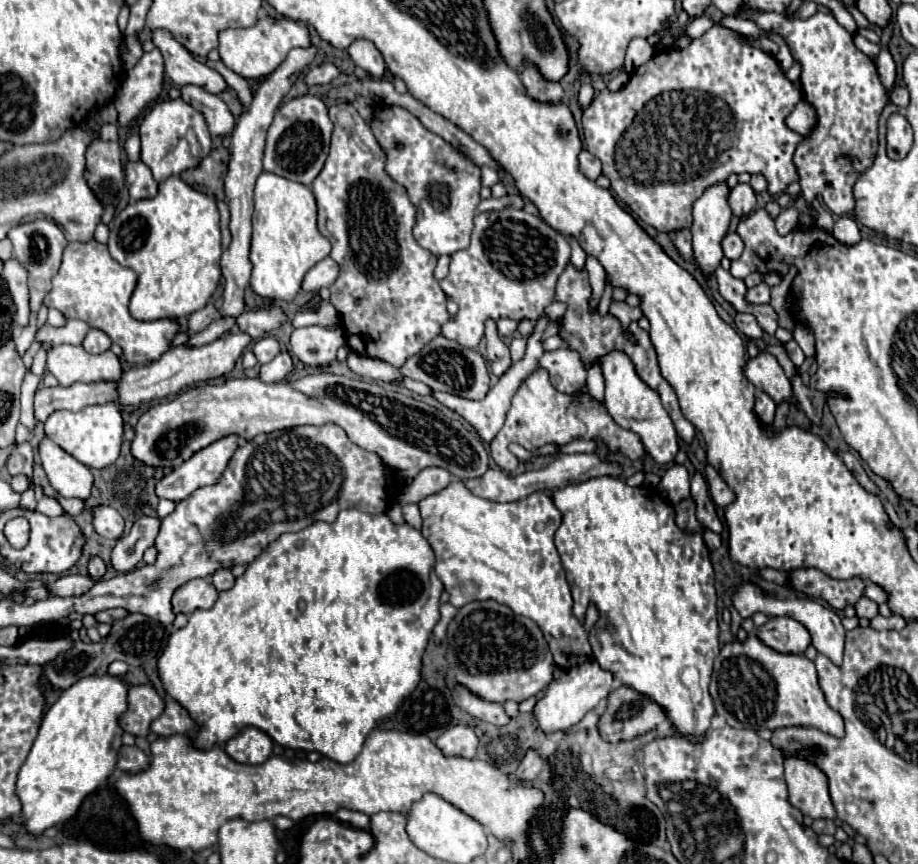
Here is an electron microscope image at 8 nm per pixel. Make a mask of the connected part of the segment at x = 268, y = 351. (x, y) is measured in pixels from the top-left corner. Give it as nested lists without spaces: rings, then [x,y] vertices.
[[[261,337],[261,339],[257,339],[257,343],[253,345],[253,349],[251,349],[253,353],[255,353],[255,357],[257,357],[257,361],[259,363],[269,363],[281,349],[279,349],[279,343],[277,343],[277,339],[275,337]]]

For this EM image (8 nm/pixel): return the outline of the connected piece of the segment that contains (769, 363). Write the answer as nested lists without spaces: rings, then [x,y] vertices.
[[[759,351],[757,357],[751,357],[745,361],[743,375],[757,387],[763,389],[767,395],[771,395],[777,403],[789,401],[795,403],[791,383],[783,371],[783,367],[777,363],[777,359],[767,353]]]

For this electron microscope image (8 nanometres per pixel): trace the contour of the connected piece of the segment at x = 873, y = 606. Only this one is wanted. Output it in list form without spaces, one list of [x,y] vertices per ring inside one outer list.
[[[861,597],[857,603],[855,603],[855,611],[857,611],[857,617],[867,617],[867,619],[873,619],[879,611],[877,611],[877,603],[867,599],[867,597]]]

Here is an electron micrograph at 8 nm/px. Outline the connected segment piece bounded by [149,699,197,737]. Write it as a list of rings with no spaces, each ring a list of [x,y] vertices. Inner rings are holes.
[[[167,699],[165,711],[151,723],[149,729],[151,729],[151,733],[155,733],[159,737],[167,737],[167,735],[175,735],[175,733],[191,733],[197,729],[197,725],[191,721],[187,711],[183,711],[183,707],[179,707],[179,703],[175,703],[173,699]]]

